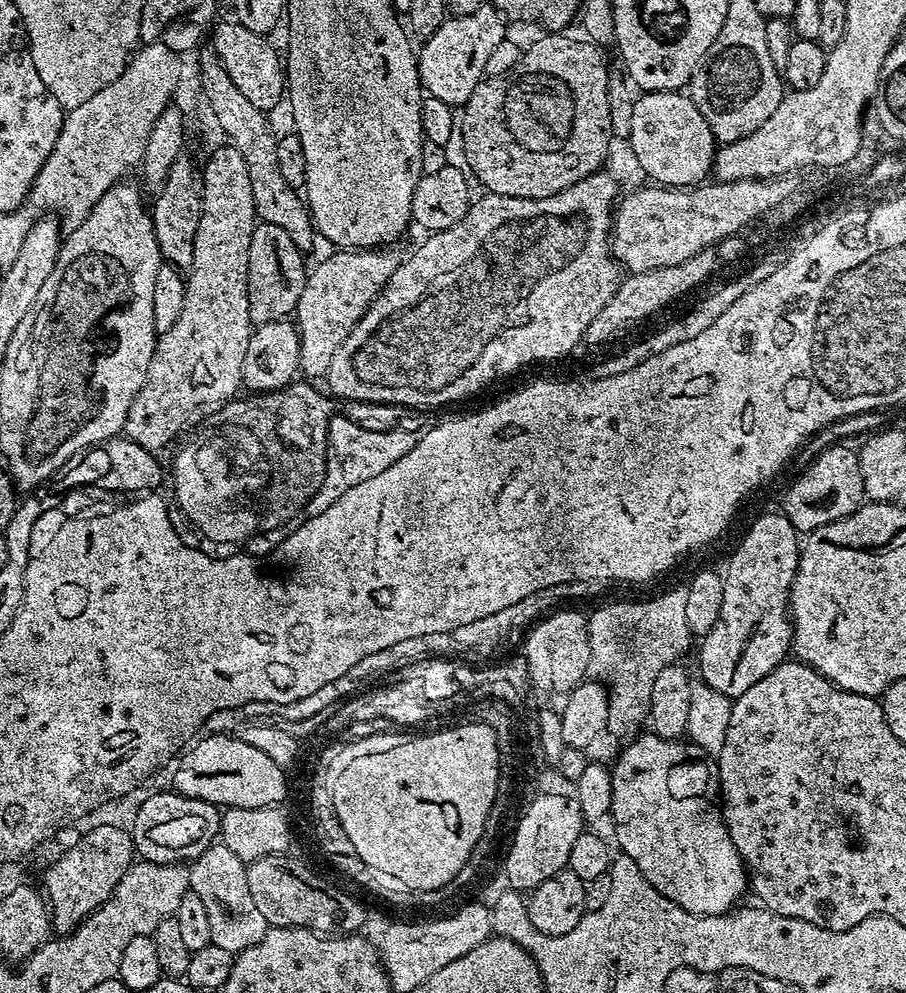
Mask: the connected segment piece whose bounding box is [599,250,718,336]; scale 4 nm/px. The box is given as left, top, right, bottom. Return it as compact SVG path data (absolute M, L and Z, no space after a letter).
M709 250L694 254L694 258L686 258L686 262L678 262L678 266L666 266L650 272L638 272L621 279L620 288L606 302L600 312L599 323L604 324L604 332L608 336L615 334L619 328L628 328L639 320L648 320L655 312L671 306L675 300L683 298L687 292L692 292L718 265L718 256L715 251Z

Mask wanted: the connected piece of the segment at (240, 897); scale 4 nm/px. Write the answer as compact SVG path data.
M223 842L212 844L199 858L191 861L188 868L188 886L198 894L206 906L210 918L212 943L239 954L257 944L268 931L270 925L262 918L254 897L250 894L250 882L246 882L248 864L238 858Z

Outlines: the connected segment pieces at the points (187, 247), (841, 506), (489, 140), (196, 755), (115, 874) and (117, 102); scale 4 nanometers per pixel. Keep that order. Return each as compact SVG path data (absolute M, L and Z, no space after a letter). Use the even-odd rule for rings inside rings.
M181 154L170 166L163 186L155 193L153 200L156 201L150 204L150 215L160 255L167 263L181 270L187 270L192 264L194 234L198 234L201 191L202 180L198 175L198 164L195 164L188 154Z
M842 445L824 448L812 460L812 465L793 482L784 496L782 511L789 522L796 527L797 533L807 534L834 522L846 518L865 503L864 483L860 473L860 457Z
M544 34L540 44L534 45L533 48L525 47L514 71L509 72L507 76L490 76L481 80L474 94L470 94L470 98L462 106L462 111L458 116L458 140L464 146L464 161L468 163L468 172L480 179L480 184L484 187L481 189L514 198L550 198L605 167L604 159L608 156L608 147L614 144L608 101L610 70L608 70L607 62L604 61L603 54L600 53L603 51L593 44L591 39L571 40L570 37L564 35L568 34Z
M208 734L204 738L197 739L175 761L176 773L172 776L171 784L175 791L186 798L198 798L202 802L229 808L257 808L271 804L280 806L285 803L284 795L288 792L285 769L278 767L271 758L266 758L262 750L246 746L246 742L235 735Z
M100 824L92 828L73 848L68 848L44 872L42 891L52 914L52 927L57 933L74 931L96 908L114 894L114 886L122 882L122 874L134 863L132 834L127 827Z
M164 43L140 44L122 74L114 78L110 86L102 86L102 90L98 90L94 98L82 102L82 106L71 109L65 115L62 134L54 150L50 150L50 158L46 158L38 178L32 183L32 191L28 193L27 198L29 205L41 208L39 211L44 214L59 214L65 225L81 224L98 202L98 198L102 198L106 190L110 190L127 177L124 175L131 164L137 165L143 159L154 118L158 118L158 114L162 114L162 110L169 107L181 69L179 51Z

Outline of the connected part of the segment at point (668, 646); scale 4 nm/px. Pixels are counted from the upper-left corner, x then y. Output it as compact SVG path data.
M678 586L672 588L669 592L664 592L661 596L656 596L653 600L640 600L637 604L604 604L597 610L593 616L587 617L589 650L591 652L590 672L597 681L603 682L608 690L608 732L611 735L624 736L623 738L632 738L641 731L640 727L645 727L648 719L648 711L650 710L650 693L654 687L654 682L658 678L658 674L662 670L666 670L666 666L677 663L681 659L680 655L687 650L691 644L694 644L694 637L690 626L686 626L686 587Z

